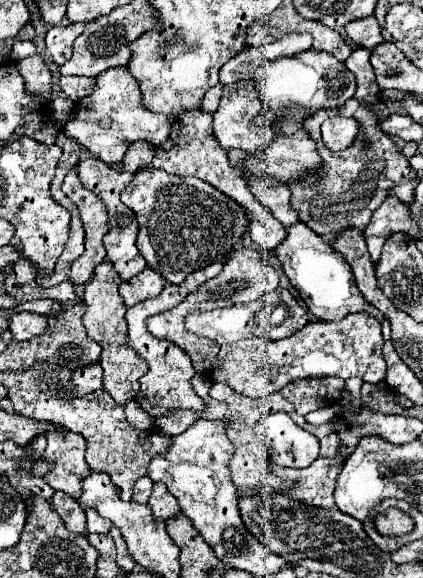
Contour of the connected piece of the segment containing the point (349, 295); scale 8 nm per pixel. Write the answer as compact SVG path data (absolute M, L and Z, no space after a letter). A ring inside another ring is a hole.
M297 221L293 227L287 229L287 237L275 247L275 255L279 257L283 271L287 273L291 285L299 291L307 309L311 309L311 313L317 319L341 321L349 313L357 313L357 311L371 313L377 321L385 319L385 315L381 311L377 311L375 307L371 307L359 293L355 279L353 279L353 271L351 271L349 263L343 259L343 255L339 255L339 251L335 251L331 245L327 245L319 235L315 235L301 221Z

